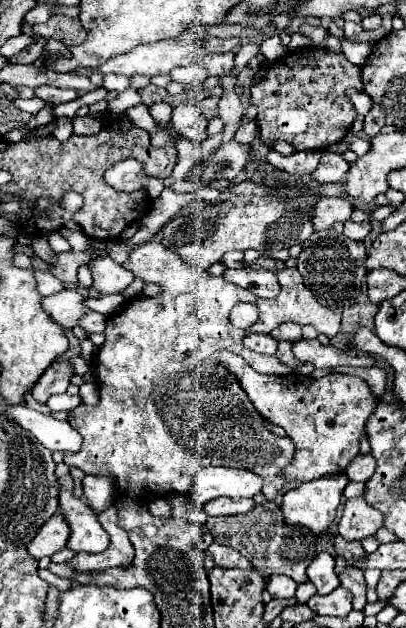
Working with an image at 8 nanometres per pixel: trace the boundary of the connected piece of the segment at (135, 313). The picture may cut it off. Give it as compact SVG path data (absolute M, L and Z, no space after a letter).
M145 242L145 244L139 244L131 254L129 258L125 260L123 264L127 270L131 270L137 278L141 278L143 282L153 282L157 286L161 286L161 292L153 298L135 298L131 300L129 304L125 304L125 308L121 312L117 312L115 316L109 316L107 318L107 328L105 328L105 344L103 348L97 350L97 356L95 356L95 376L97 376L97 386L101 388L99 390L99 404L97 406L79 406L73 410L73 418L69 420L73 428L77 428L77 432L83 436L83 446L79 452L71 454L71 452L65 452L65 464L71 468L79 468L87 474L105 474L109 478L115 478L115 484L117 488L125 494L125 496L131 496L131 498L137 498L139 496L147 496L147 498L165 498L171 493L186 494L191 487L191 478L195 476L195 472L199 468L205 468L205 466L227 466L227 468L243 468L243 470L249 470L249 472L255 472L263 478L263 494L267 500L275 500L277 498L277 492L283 488L285 484L285 478L281 478L281 470L291 462L293 454L295 454L295 446L291 442L291 438L279 438L275 434L271 434L265 426L265 420L259 416L259 412L255 412L255 406L249 402L249 396L243 392L241 384L231 376L231 372L227 372L223 366L219 366L219 360L217 360L217 354L221 350L229 350L233 354L239 354L243 356L243 360L247 358L249 362L259 362L261 358L257 354L253 354L251 350L247 350L243 346L243 336L245 332L243 330L237 330L229 324L229 312L231 308L237 304L237 302L253 302L257 308L259 308L259 320L253 324L251 332L263 332L263 334L269 334L271 330L275 330L279 324L283 322L295 322L299 326L305 326L305 324L311 324L317 332L325 334L327 338L333 338L337 332L339 332L339 322L341 322L341 312L339 310L331 310L331 308L323 308L315 296L301 284L301 275L297 272L297 268L286 268L278 270L276 275L281 285L281 292L277 298L273 300L265 300L265 298L255 298L251 292L235 286L233 282L227 282L225 278L215 278L211 276L207 270L199 270L191 264L185 264L177 254L173 254L171 250L167 250L163 244L159 242Z

